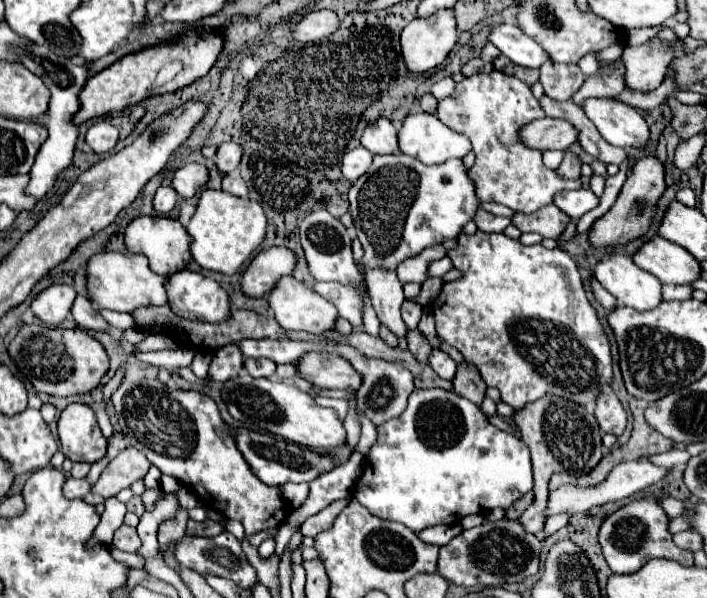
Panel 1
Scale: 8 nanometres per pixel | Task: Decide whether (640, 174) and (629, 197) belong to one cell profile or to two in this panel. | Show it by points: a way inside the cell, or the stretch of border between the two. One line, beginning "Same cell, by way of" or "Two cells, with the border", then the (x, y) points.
Same cell, by way of (637, 186)

